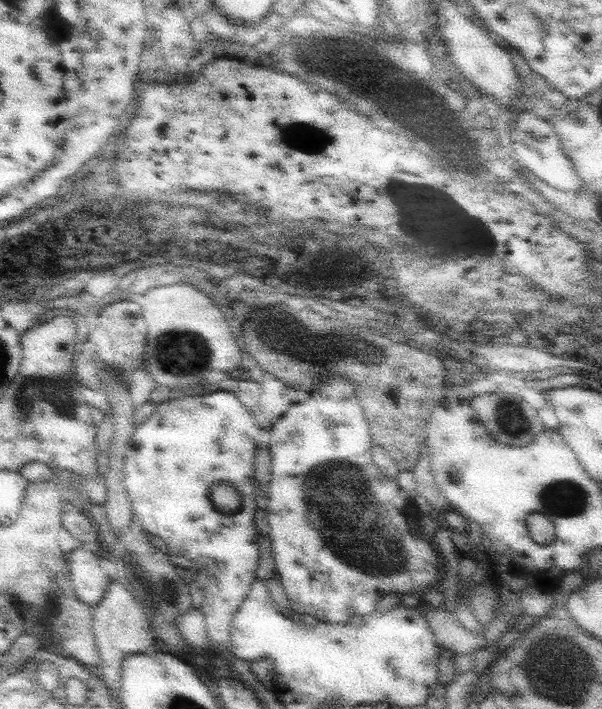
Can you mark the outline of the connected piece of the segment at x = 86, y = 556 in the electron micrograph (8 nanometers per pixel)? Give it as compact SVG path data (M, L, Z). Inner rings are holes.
M75 546L67 556L75 596L81 602L89 604L91 608L95 608L103 600L103 596L109 588L109 582L113 580L99 566L101 564L99 560L101 560L101 556L87 552L81 546Z

